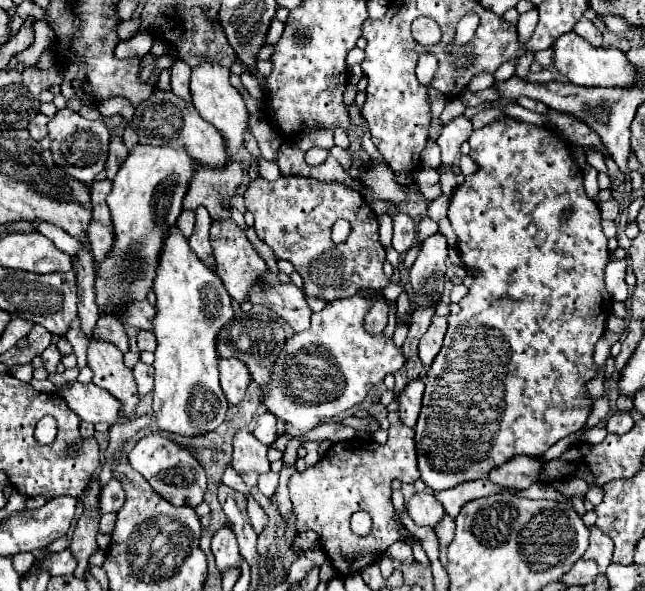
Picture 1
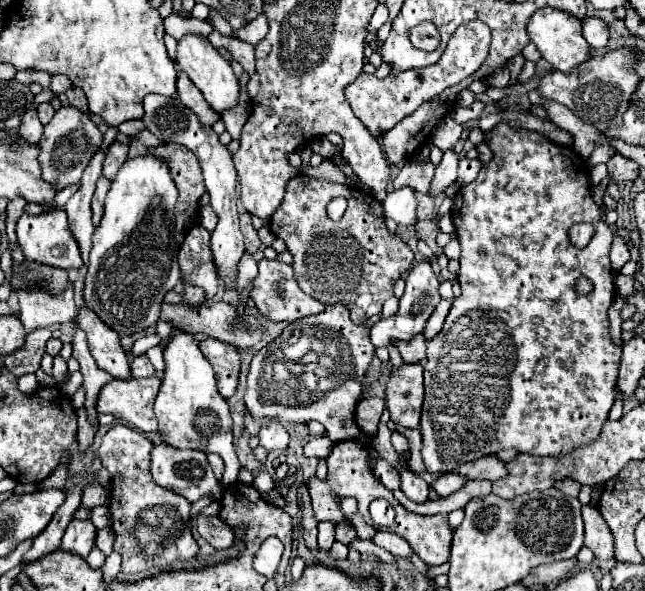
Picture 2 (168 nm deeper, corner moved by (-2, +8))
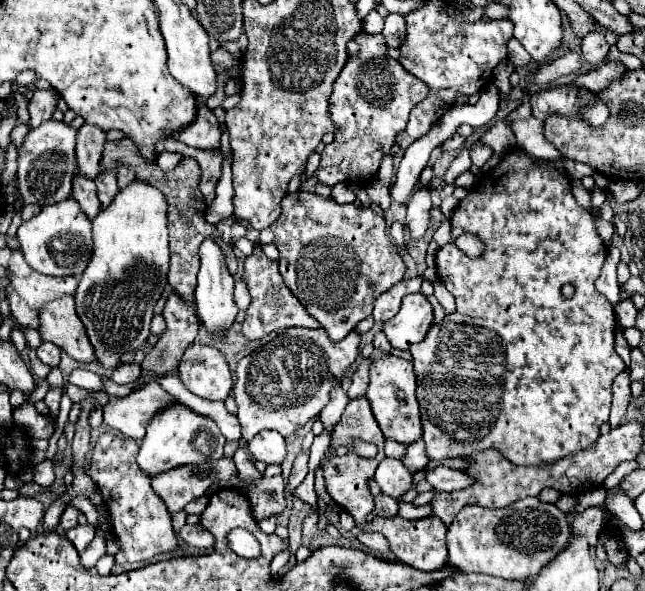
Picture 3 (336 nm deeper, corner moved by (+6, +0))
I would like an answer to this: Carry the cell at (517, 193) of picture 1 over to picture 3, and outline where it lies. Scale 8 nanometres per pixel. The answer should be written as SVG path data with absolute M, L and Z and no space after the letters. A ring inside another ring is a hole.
M518 147L510 149L504 153L498 167L482 175L480 181L458 203L458 207L452 211L450 223L452 223L452 237L474 235L484 243L484 253L476 259L470 259L456 245L446 245L436 253L438 275L442 283L446 285L446 289L456 297L456 311L450 313L440 325L432 325L424 341L410 347L410 353L414 357L412 363L416 371L416 381L418 381L416 395L420 403L422 429L424 429L422 441L426 443L428 459L444 461L444 459L454 459L454 457L468 457L476 451L498 449L514 465L544 465L550 461L560 461L562 457L568 457L576 451L582 451L594 445L594 441L600 437L600 425L608 421L612 381L626 365L614 351L614 331L616 331L614 307L604 295L600 295L594 289L594 281L598 279L600 269L606 259L606 245L600 239L594 227L594 219L588 213L588 209L584 209L582 205L574 201L572 191L570 191L570 177L560 173L552 163L530 157L524 149L518 149ZM564 283L572 283L576 287L576 293L572 299L564 299L560 291Z

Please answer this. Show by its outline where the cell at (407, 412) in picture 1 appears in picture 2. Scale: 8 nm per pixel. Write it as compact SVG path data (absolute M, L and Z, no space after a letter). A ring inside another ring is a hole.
M404 363L396 371L390 373L386 381L386 409L390 411L390 419L406 429L420 427L420 409L424 401L424 385L422 385L422 365L420 363Z

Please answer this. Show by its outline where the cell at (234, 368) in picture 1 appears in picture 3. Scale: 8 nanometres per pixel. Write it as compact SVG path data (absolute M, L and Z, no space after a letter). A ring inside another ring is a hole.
M192 343L178 365L178 377L194 395L224 401L232 389L232 373L216 347Z

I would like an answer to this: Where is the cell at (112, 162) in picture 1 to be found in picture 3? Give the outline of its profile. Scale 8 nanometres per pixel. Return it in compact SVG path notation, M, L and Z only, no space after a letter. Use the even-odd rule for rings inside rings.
M110 169L110 173L98 173L98 177L94 179L96 187L98 187L98 197L102 201L102 207L106 207L112 197L116 195L118 191L118 185L116 185L116 169Z

